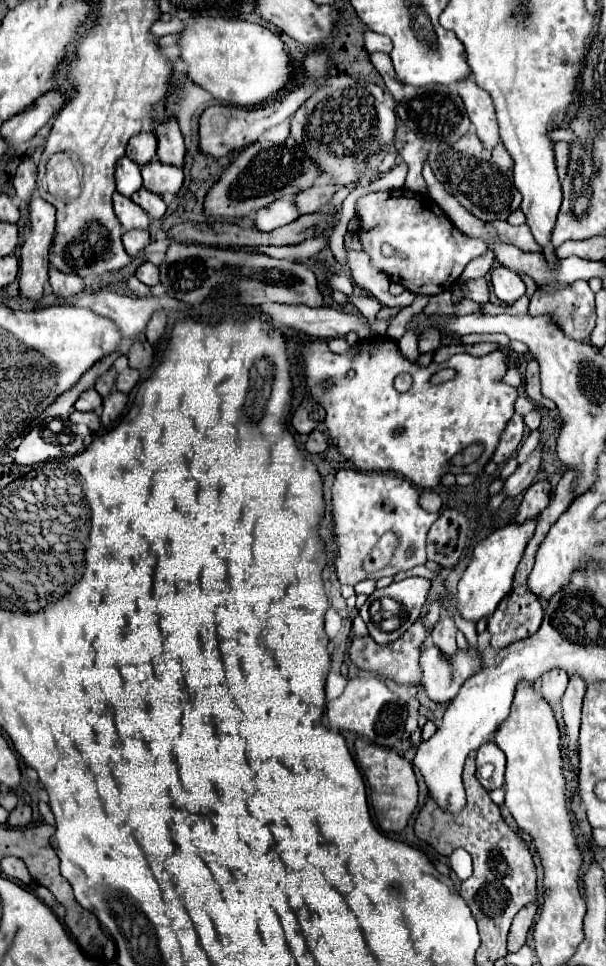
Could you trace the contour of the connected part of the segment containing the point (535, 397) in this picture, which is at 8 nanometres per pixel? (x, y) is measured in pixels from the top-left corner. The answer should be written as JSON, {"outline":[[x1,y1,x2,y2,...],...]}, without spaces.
{"outline":[[530,361,528,363,528,389,526,389,526,393,528,393,528,397,534,401,534,403,538,403,540,407,546,407,546,409,554,409,556,405,550,401,550,399,546,399,544,395,542,395,542,391,540,391,540,367,538,367,538,361]]}

